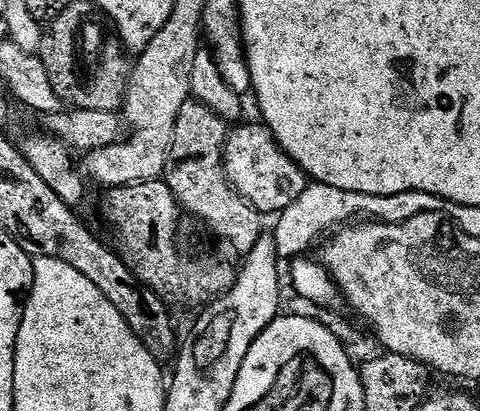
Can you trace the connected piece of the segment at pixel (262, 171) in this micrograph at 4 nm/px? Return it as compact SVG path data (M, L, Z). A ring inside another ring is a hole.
M240 122L236 126L240 127L228 134L227 144L223 146L223 168L227 180L235 186L236 193L249 206L255 207L264 216L271 217L293 205L293 201L307 188L309 180L305 172L277 145L266 123L247 122Z

